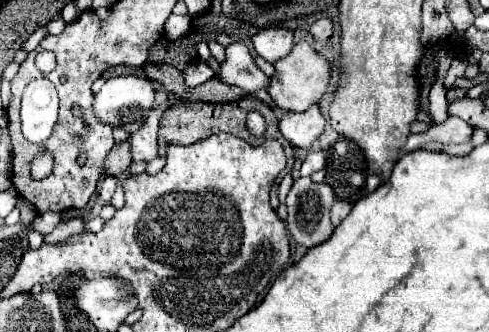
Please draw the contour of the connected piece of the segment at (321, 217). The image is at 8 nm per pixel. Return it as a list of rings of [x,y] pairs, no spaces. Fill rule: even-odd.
[[[297,178],[287,194],[287,230],[297,244],[307,248],[321,244],[333,232],[333,224],[329,220],[329,210],[333,204],[333,190],[329,184],[317,184],[311,178]]]

